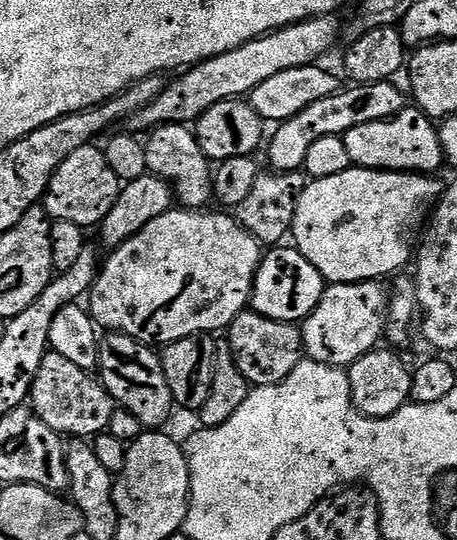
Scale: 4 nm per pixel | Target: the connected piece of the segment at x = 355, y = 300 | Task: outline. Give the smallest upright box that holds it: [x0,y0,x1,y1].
[301,280,390,369]

